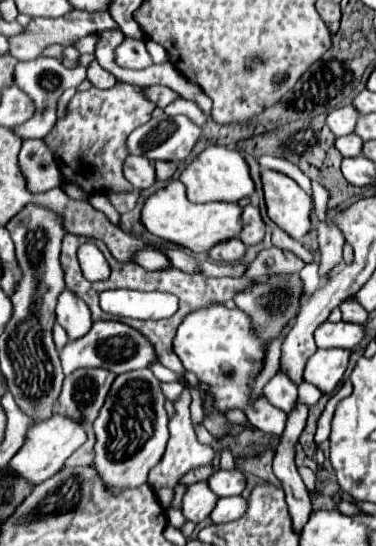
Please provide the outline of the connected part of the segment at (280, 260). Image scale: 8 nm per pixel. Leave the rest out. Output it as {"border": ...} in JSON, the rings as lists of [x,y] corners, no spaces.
{"border":[[[273,246],[273,248],[265,248],[257,254],[257,258],[247,266],[245,276],[261,278],[261,276],[271,276],[271,274],[295,274],[303,266],[305,264],[297,256]]]}

